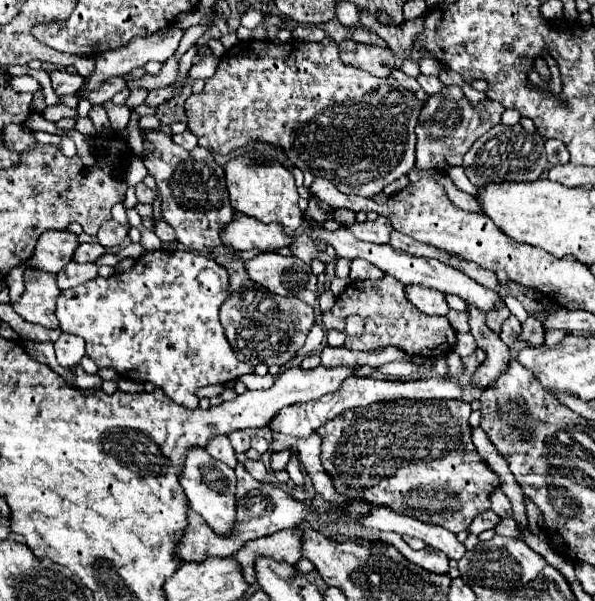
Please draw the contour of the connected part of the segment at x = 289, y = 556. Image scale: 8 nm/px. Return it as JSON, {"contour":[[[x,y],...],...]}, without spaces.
{"contour":[[[281,530],[275,532],[271,536],[265,538],[257,538],[247,542],[237,554],[235,558],[239,560],[241,568],[243,568],[243,576],[249,584],[255,582],[255,556],[263,554],[263,556],[271,556],[275,560],[285,560],[289,564],[297,564],[303,550],[303,532],[301,530]]]}

